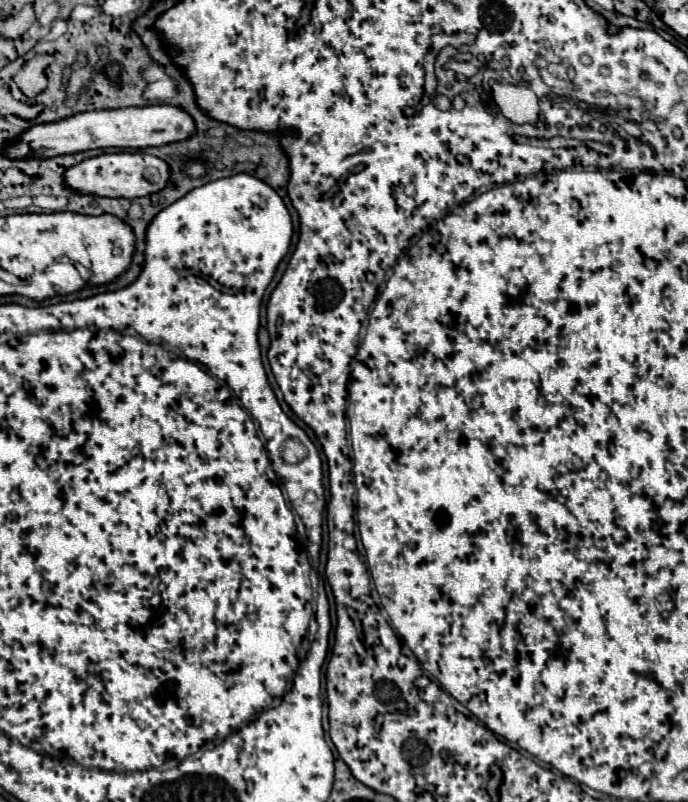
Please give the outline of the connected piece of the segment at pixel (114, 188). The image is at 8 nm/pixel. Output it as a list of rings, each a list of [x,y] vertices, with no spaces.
[[[122,152],[122,154],[102,154],[72,166],[64,174],[66,184],[80,194],[98,194],[108,198],[140,198],[160,192],[170,178],[170,166],[144,152]]]

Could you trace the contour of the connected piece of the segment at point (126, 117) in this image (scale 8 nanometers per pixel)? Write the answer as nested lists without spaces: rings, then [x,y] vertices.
[[[150,104],[140,108],[122,108],[122,110],[92,110],[82,112],[72,118],[38,124],[20,134],[20,140],[6,148],[6,156],[10,158],[26,158],[40,156],[52,158],[60,154],[74,154],[82,150],[94,148],[148,148],[148,146],[164,146],[172,142],[182,142],[194,136],[196,124],[194,118],[180,106],[170,104]]]

